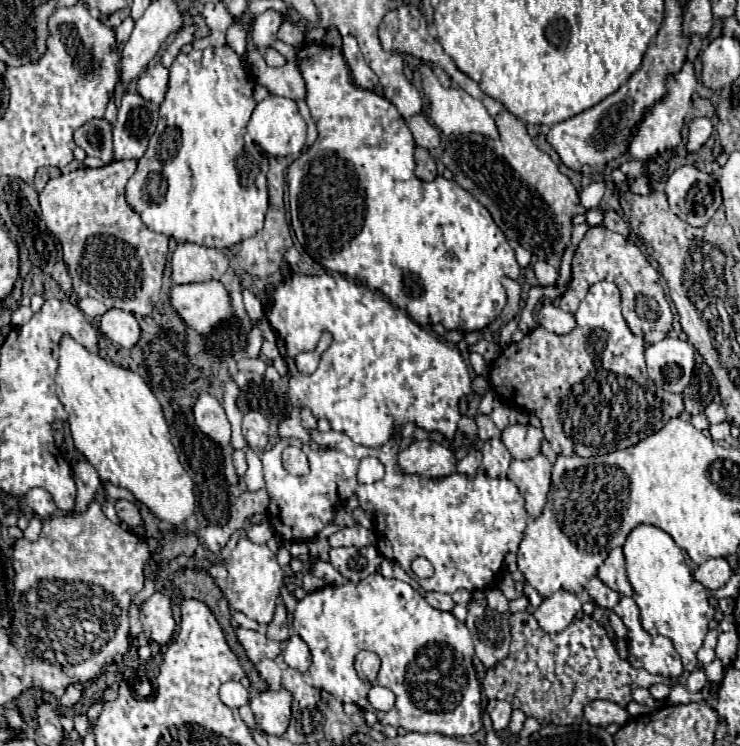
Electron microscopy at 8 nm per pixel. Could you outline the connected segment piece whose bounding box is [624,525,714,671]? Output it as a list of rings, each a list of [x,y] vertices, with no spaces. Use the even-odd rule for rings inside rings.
[[[638,525],[632,529],[624,543],[626,555],[626,573],[634,589],[632,599],[640,609],[640,621],[646,633],[652,637],[664,635],[670,637],[674,649],[678,651],[686,671],[698,669],[696,653],[702,647],[702,641],[708,633],[708,623],[714,619],[714,607],[708,603],[708,591],[702,583],[694,581],[682,549],[674,539],[658,527]]]

